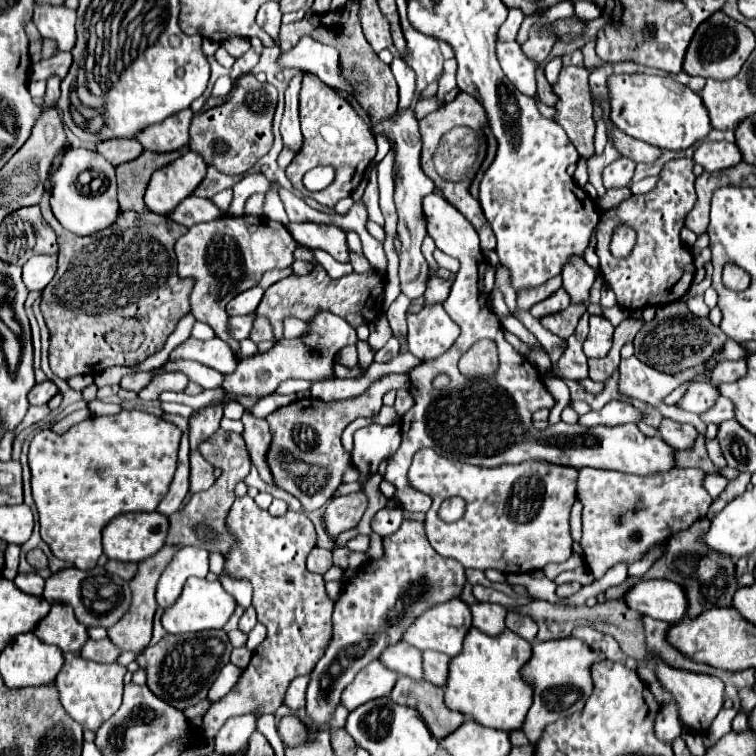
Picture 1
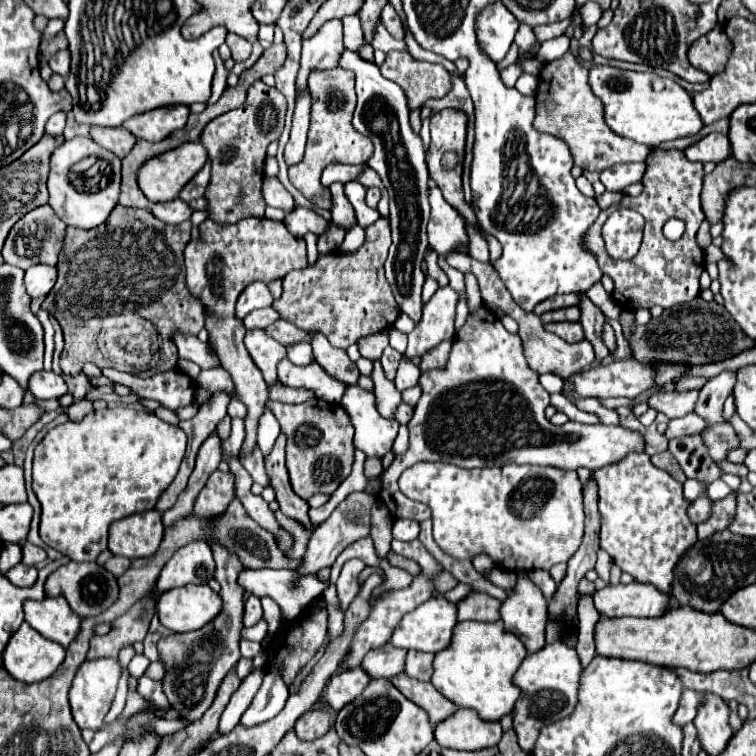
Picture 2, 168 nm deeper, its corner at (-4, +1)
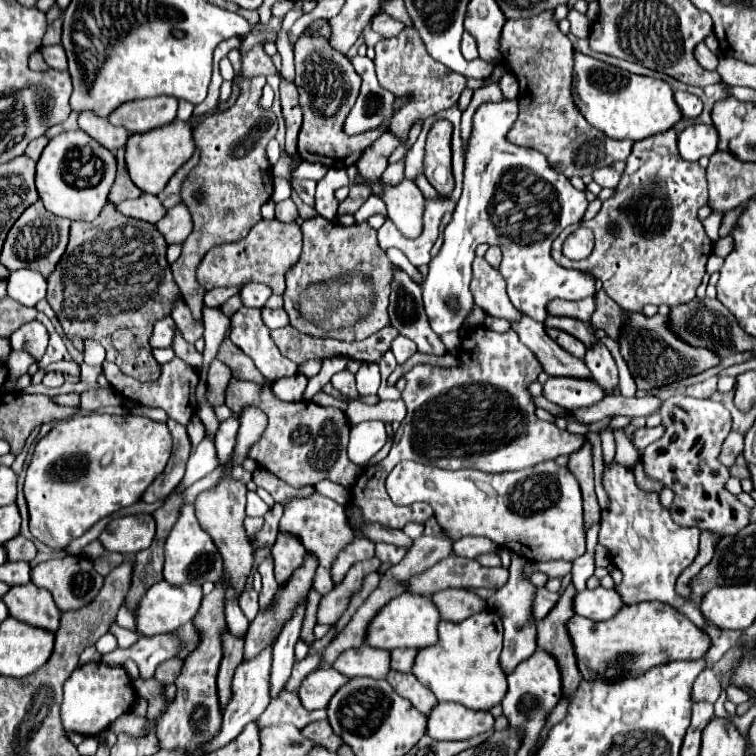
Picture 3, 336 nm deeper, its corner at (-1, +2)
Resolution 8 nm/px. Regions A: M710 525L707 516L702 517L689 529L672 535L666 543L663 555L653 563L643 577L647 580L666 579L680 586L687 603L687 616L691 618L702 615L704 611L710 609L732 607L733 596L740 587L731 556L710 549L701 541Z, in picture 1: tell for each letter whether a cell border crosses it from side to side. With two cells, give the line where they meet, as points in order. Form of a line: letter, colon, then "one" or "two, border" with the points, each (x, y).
A: one

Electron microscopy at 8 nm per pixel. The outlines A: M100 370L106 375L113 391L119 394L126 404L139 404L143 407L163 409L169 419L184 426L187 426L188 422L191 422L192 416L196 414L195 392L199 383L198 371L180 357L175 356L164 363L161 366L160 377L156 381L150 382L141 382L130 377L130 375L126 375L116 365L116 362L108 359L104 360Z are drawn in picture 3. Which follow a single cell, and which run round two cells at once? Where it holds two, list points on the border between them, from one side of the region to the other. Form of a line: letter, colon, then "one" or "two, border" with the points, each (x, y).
A: one

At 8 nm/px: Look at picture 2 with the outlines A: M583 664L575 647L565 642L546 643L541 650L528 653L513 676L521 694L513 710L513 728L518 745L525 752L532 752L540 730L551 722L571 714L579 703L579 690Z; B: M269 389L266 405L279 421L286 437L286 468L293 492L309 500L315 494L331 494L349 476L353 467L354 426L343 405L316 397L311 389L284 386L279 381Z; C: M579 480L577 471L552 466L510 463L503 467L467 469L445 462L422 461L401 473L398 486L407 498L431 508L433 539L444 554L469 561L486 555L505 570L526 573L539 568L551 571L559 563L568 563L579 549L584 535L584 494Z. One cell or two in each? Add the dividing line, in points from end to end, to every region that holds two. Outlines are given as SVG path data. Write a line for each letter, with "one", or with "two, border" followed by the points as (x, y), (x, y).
A: one
B: two, border (315, 397), (313, 396), (308, 400), (296, 403), (269, 399)
C: one

